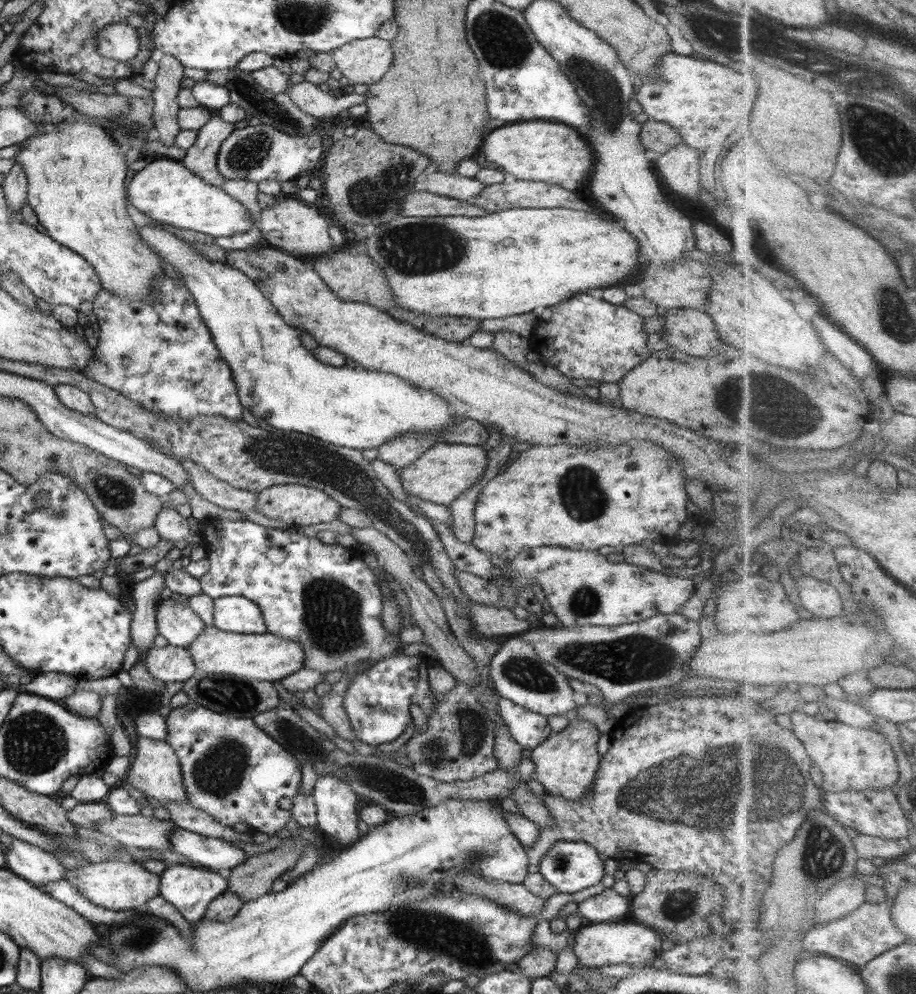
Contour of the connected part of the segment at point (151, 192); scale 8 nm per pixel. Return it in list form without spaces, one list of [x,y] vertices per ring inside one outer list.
[[[161,158],[148,162],[128,182],[128,203],[142,214],[176,230],[195,230],[212,236],[234,236],[254,225],[244,204],[240,204],[218,186],[204,182],[181,161]]]

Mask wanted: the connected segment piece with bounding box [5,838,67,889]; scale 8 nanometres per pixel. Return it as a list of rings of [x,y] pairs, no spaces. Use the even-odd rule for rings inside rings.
[[[13,838],[12,843],[6,847],[6,868],[12,871],[14,874],[21,876],[23,879],[30,881],[32,886],[36,886],[39,889],[43,888],[47,882],[54,882],[60,880],[65,876],[67,868],[47,850],[38,848],[33,844],[28,844],[23,840]]]

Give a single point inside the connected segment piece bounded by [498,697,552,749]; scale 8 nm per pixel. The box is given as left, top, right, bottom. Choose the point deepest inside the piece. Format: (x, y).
(529, 729)

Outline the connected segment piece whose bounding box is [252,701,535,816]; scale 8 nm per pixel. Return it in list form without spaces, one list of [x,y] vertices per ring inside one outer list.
[[[284,701],[274,708],[256,713],[253,716],[256,727],[268,734],[289,750],[300,762],[311,762],[313,769],[320,775],[334,775],[350,785],[350,788],[365,798],[374,800],[376,805],[384,807],[394,816],[416,814],[430,806],[443,804],[449,798],[460,800],[501,800],[510,797],[512,789],[518,783],[526,783],[534,776],[534,761],[531,757],[523,757],[515,772],[496,769],[472,780],[458,780],[456,782],[440,782],[428,775],[418,774],[412,767],[396,763],[394,759],[385,754],[362,755],[358,752],[346,753],[338,748],[332,741],[328,741],[318,730],[299,716],[297,710]]]

